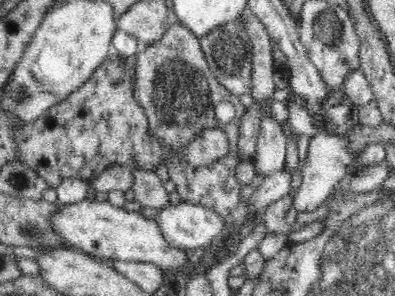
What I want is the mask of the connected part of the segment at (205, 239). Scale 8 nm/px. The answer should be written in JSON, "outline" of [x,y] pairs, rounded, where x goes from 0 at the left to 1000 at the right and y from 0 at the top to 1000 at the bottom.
{"outline":[[[461,682],[446,693],[430,689],[397,716],[400,730],[392,743],[408,760],[408,780],[441,828],[456,838],[489,841],[501,831],[524,831],[534,824],[537,811],[559,804],[570,791],[570,743],[547,713],[511,693]]]}

